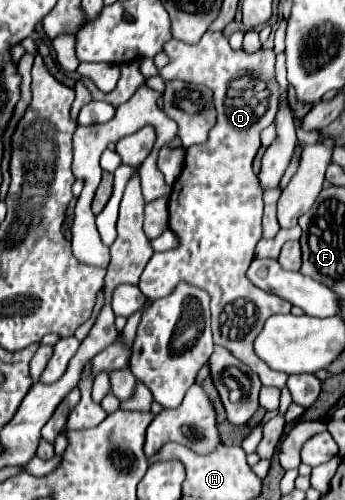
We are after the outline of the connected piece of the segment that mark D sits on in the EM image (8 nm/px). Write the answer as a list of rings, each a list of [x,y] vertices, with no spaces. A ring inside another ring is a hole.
[[[206,32],[202,40],[194,46],[184,44],[180,40],[172,40],[166,44],[166,54],[170,58],[168,66],[162,68],[164,80],[186,80],[190,84],[204,84],[214,92],[214,108],[216,108],[216,124],[208,134],[208,140],[204,144],[194,144],[186,148],[186,160],[184,168],[178,176],[178,180],[172,186],[172,194],[168,200],[168,212],[170,220],[168,226],[178,238],[178,246],[168,252],[156,252],[150,262],[146,264],[138,288],[148,300],[156,300],[162,296],[168,296],[174,286],[184,280],[188,284],[194,284],[198,288],[204,288],[212,296],[212,334],[214,344],[224,346],[230,350],[240,362],[250,366],[262,380],[264,386],[286,386],[286,374],[274,372],[268,368],[252,350],[252,344],[256,340],[256,334],[264,328],[264,322],[272,314],[288,314],[292,304],[276,294],[268,294],[260,290],[258,286],[252,286],[252,282],[246,276],[246,270],[250,262],[254,260],[254,248],[256,242],[262,238],[262,188],[258,182],[258,176],[252,172],[252,160],[260,148],[260,132],[274,122],[276,110],[278,110],[278,96],[280,88],[274,78],[274,52],[272,50],[260,50],[252,56],[240,52],[232,52],[228,38],[222,32]]]

